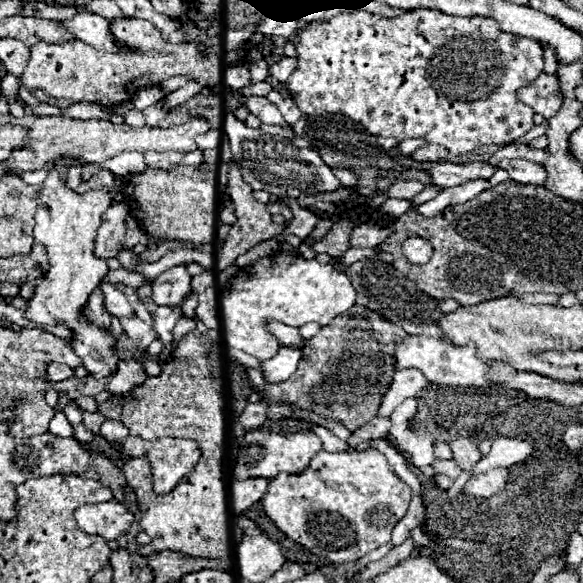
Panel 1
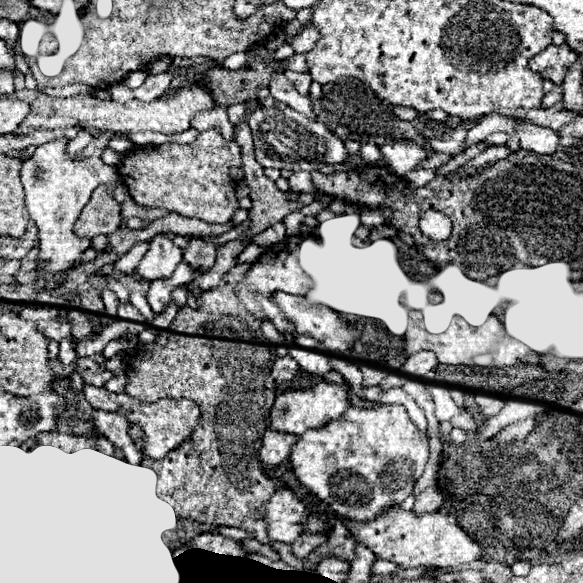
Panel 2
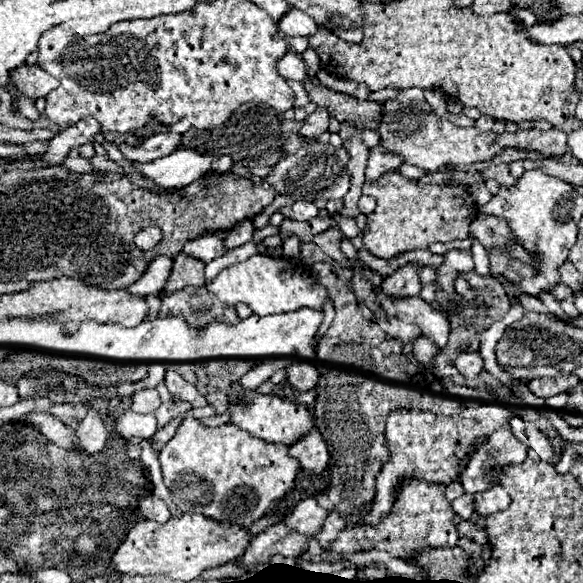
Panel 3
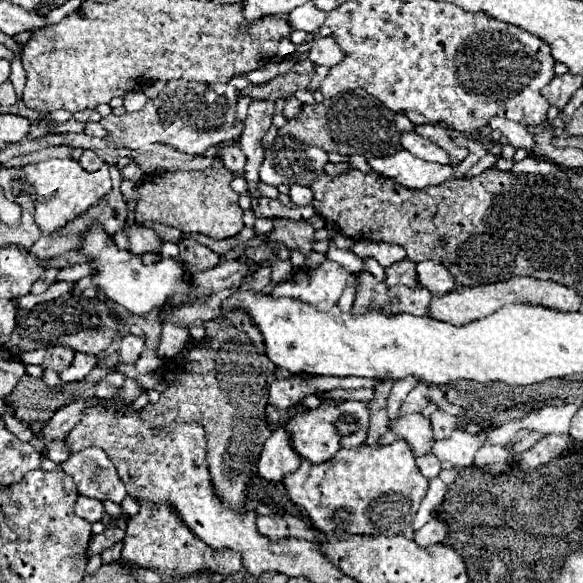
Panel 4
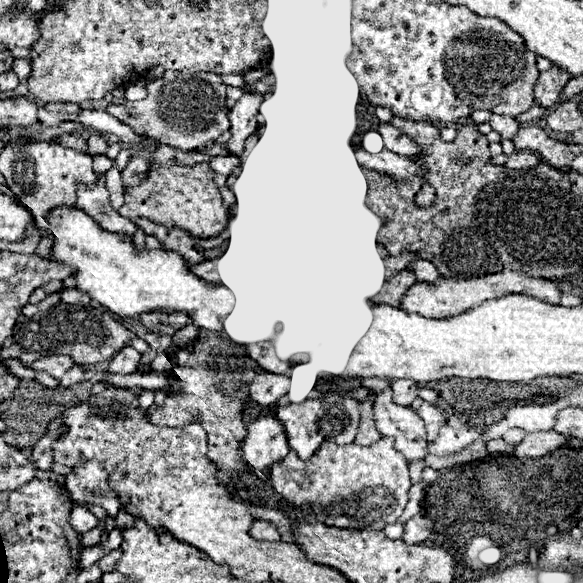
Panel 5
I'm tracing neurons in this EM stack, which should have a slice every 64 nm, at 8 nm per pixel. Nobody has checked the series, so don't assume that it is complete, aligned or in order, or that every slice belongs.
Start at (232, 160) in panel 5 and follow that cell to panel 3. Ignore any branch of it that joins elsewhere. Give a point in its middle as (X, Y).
(378, 163)

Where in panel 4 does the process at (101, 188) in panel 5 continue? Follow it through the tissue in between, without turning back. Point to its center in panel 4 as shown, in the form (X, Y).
(142, 240)

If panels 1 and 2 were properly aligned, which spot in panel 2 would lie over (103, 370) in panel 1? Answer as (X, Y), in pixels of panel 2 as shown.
(100, 331)

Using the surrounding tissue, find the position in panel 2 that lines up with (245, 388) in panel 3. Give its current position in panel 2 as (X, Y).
(345, 369)

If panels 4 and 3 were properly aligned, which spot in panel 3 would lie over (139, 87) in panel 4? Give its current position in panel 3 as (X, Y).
(452, 95)

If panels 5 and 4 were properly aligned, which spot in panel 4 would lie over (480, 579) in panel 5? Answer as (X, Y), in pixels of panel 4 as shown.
(495, 581)

